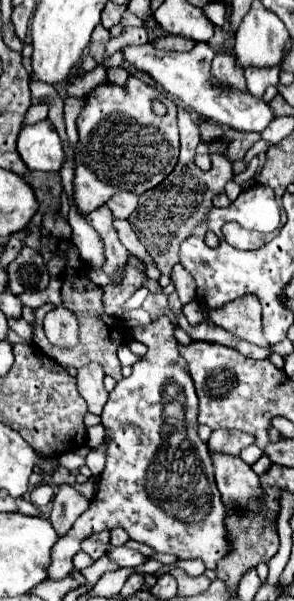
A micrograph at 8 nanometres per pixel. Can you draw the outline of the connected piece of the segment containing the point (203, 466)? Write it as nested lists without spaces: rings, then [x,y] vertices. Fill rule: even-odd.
[[[161,316],[159,320],[147,326],[133,328],[133,338],[147,344],[147,354],[131,366],[131,376],[119,380],[109,394],[109,402],[101,414],[105,432],[111,436],[107,448],[107,464],[101,472],[97,494],[91,500],[89,508],[77,518],[73,528],[55,544],[53,562],[49,566],[49,578],[59,580],[73,570],[73,554],[81,550],[79,542],[83,542],[83,538],[89,538],[91,534],[101,532],[103,528],[111,530],[115,526],[123,526],[133,540],[151,546],[155,552],[177,554],[181,560],[199,558],[209,570],[213,570],[215,564],[223,556],[227,556],[229,542],[223,524],[225,506],[221,502],[221,494],[213,478],[209,448],[197,434],[199,400],[195,394],[191,374],[187,370],[187,362],[179,354],[179,344],[173,336],[173,330],[175,326],[169,322],[167,316]]]

